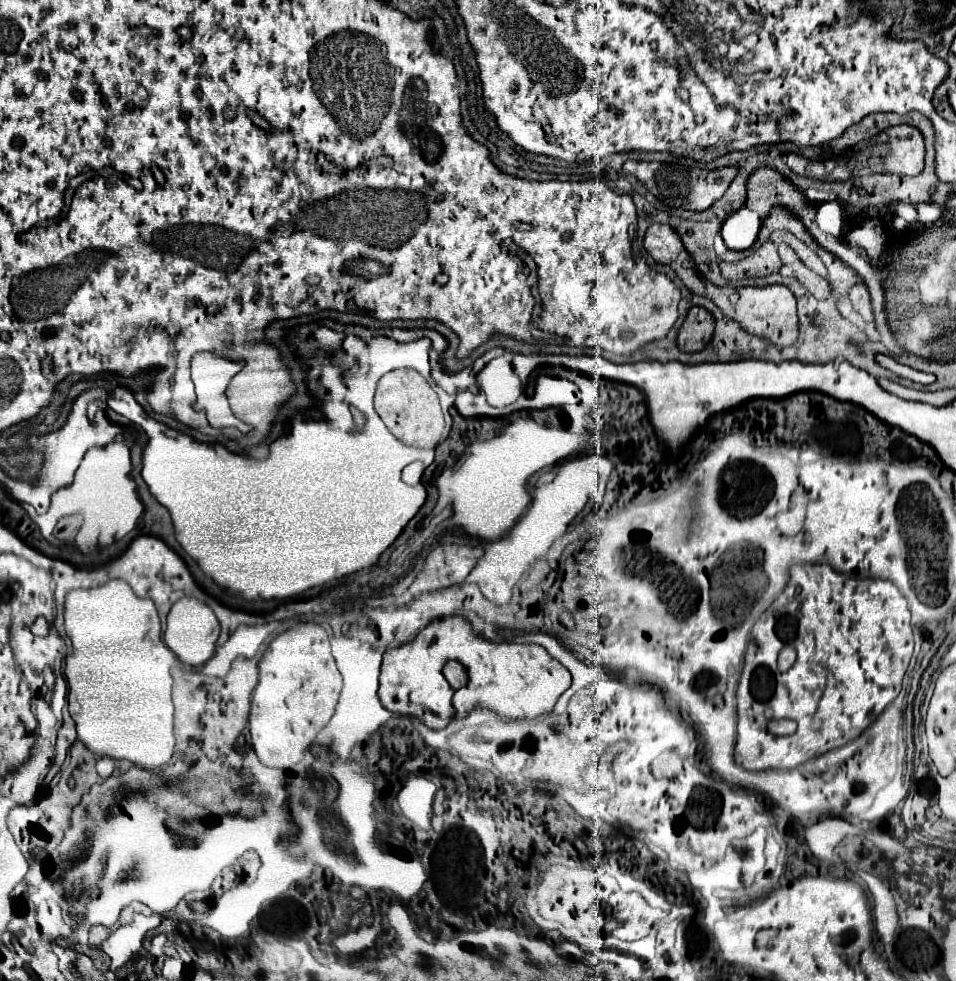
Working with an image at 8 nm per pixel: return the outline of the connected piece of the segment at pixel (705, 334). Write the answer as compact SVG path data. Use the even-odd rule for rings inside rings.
M694 306L678 334L678 346L684 352L700 352L712 340L714 334L714 316L706 308Z

